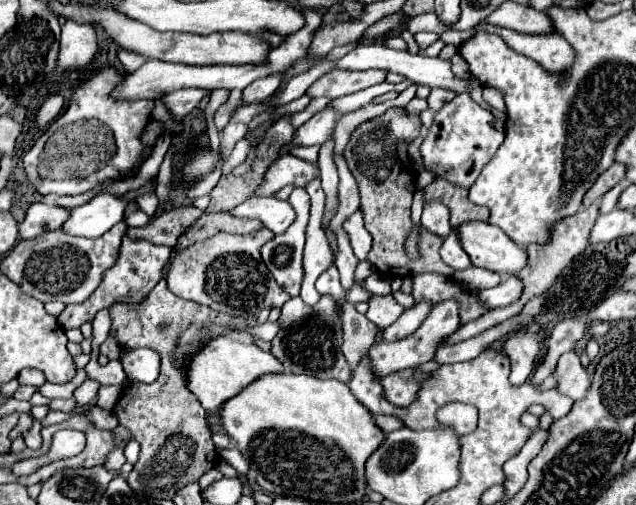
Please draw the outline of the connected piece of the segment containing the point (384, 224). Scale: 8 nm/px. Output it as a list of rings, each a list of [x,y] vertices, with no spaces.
[[[393,108],[379,118],[373,118],[353,130],[349,144],[345,146],[345,160],[349,170],[353,172],[359,190],[361,190],[361,210],[365,214],[365,228],[373,236],[373,248],[367,254],[367,260],[373,268],[387,278],[405,278],[423,272],[437,272],[445,276],[453,276],[453,268],[449,268],[441,256],[439,248],[443,238],[433,236],[425,228],[421,228],[419,238],[419,260],[409,260],[405,254],[405,238],[411,232],[411,202],[413,194],[407,190],[407,184],[415,180],[415,170],[407,158],[407,144],[419,134],[419,118],[409,116],[403,108]]]

